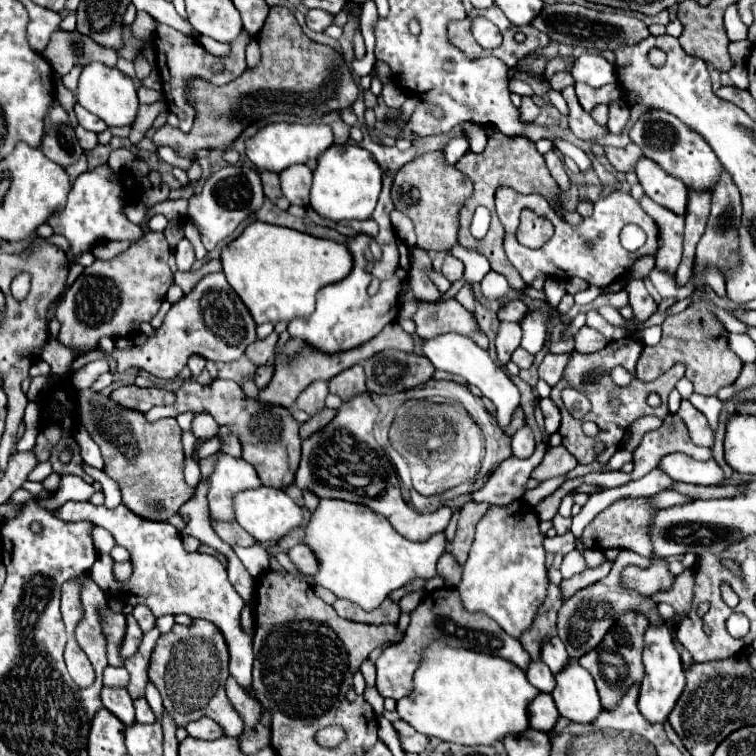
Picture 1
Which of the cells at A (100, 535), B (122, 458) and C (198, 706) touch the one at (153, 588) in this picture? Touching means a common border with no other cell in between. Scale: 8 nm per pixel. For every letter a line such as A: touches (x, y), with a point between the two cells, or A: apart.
A: touches (108, 531)
B: touches (140, 516)
C: touches (222, 637)

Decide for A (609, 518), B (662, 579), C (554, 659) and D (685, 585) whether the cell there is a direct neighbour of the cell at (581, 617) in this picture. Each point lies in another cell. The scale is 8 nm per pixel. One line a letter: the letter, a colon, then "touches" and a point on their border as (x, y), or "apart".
A: touches (636, 553)
B: touches (632, 590)
C: touches (564, 645)
D: touches (652, 600)

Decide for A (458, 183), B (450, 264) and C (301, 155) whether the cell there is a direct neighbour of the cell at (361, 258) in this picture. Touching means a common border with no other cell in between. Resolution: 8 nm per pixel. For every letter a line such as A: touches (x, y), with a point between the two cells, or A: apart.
A: touches (389, 192)
B: apart
C: apart

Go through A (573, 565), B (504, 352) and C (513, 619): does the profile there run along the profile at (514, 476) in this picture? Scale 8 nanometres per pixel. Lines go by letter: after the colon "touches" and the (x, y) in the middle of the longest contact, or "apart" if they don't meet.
A: apart
B: apart
C: touches (506, 506)

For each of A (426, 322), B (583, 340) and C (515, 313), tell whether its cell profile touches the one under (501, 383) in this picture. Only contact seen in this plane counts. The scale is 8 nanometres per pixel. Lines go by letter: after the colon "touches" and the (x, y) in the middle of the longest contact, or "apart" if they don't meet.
A: touches (461, 334)
B: apart
C: apart

